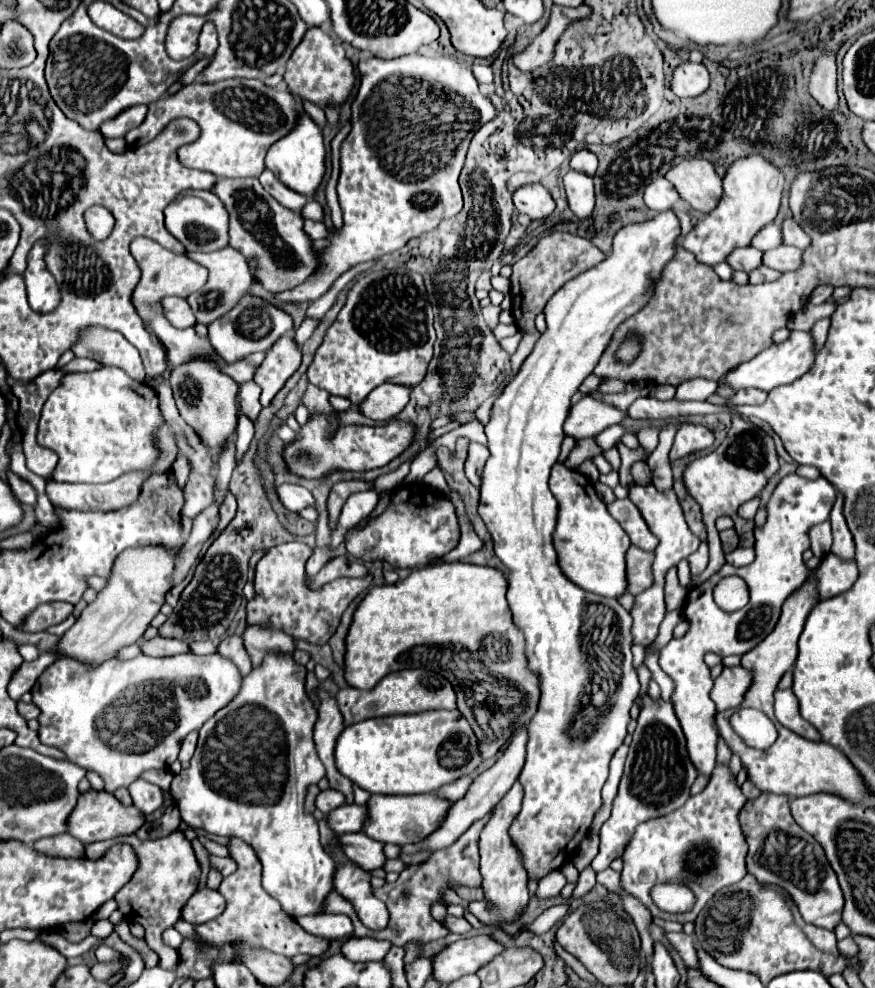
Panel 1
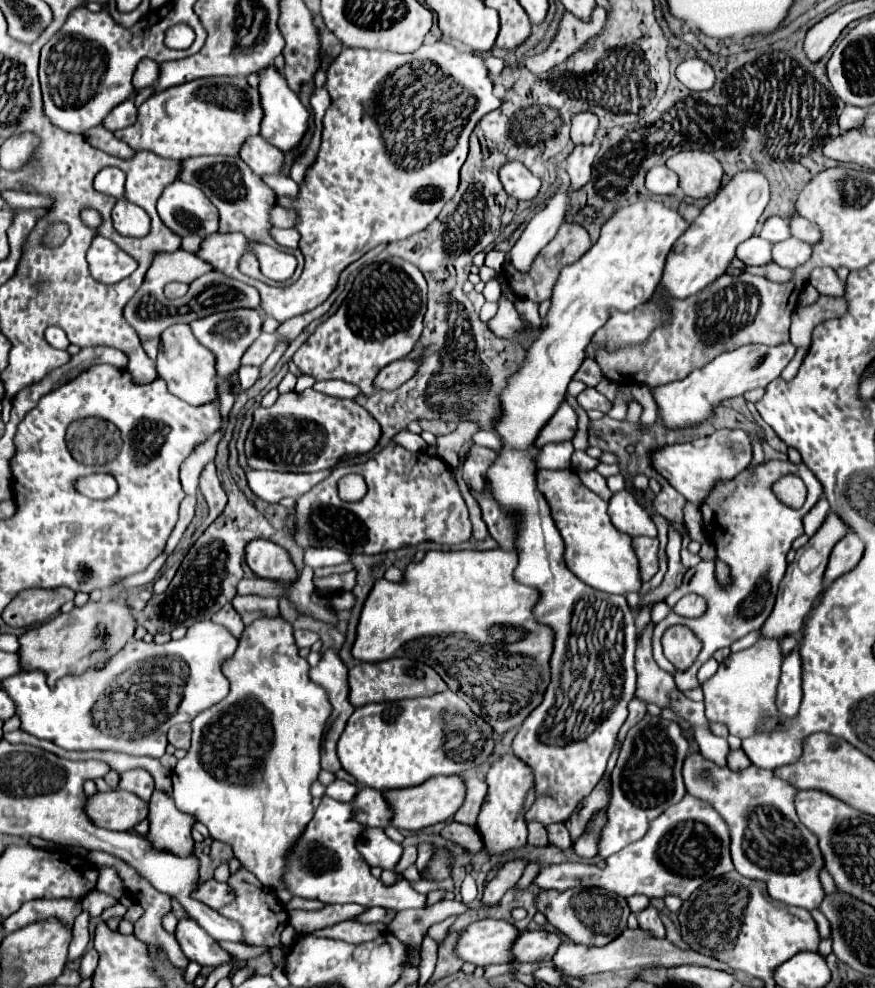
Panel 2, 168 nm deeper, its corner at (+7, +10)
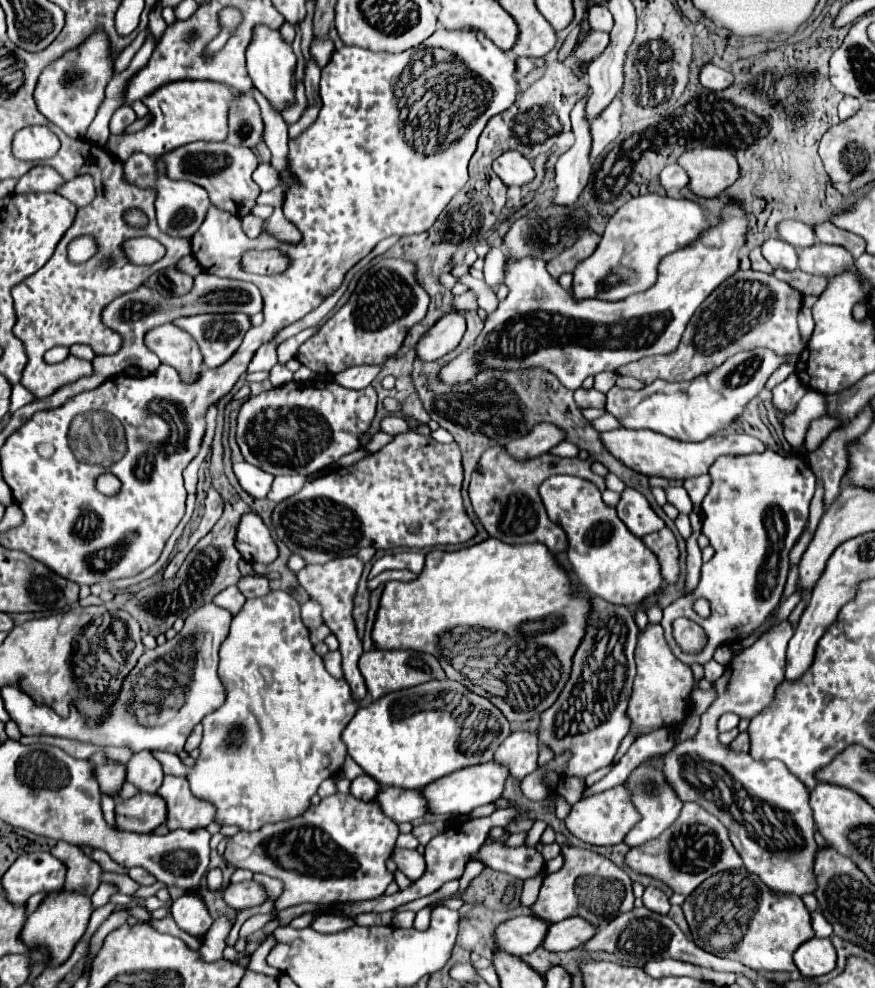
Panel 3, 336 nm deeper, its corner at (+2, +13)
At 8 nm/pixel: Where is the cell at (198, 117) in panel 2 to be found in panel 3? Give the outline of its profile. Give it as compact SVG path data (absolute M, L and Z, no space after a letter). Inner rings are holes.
M186 79L166 83L142 99L142 103L150 109L152 121L142 131L126 135L124 141L108 141L108 151L120 161L126 161L132 153L144 153L158 159L160 155L192 141L224 141L228 127L228 105L234 95L238 95L238 91L216 81Z

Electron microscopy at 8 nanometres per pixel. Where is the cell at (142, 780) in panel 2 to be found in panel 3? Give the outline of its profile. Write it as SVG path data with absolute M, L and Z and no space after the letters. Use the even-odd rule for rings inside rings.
M140 751L132 755L128 761L128 781L136 785L140 791L146 793L156 793L158 787L162 785L162 765L152 757L150 751Z

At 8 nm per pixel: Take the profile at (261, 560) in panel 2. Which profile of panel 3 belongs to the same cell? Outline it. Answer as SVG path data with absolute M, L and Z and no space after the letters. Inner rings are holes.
M248 511L238 521L236 549L250 563L252 561L272 563L278 557L278 549L268 527L262 523L260 515L256 515L254 511Z

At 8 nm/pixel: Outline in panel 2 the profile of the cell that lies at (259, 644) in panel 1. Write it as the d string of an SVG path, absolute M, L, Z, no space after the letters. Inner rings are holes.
M235 596L231 604L241 614L241 620L245 626L249 626L257 618L275 618L279 614L279 604L275 598Z

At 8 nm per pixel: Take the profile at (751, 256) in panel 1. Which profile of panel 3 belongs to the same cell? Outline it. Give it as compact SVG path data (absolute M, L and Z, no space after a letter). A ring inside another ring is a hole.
M768 239L762 245L762 255L774 269L798 269L796 249L782 239Z

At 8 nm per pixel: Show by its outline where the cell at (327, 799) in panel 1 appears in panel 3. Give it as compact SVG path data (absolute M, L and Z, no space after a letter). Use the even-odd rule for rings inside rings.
M362 775L352 781L352 795L362 801L374 801L380 789L382 789L380 783L376 779L372 779L370 775Z

